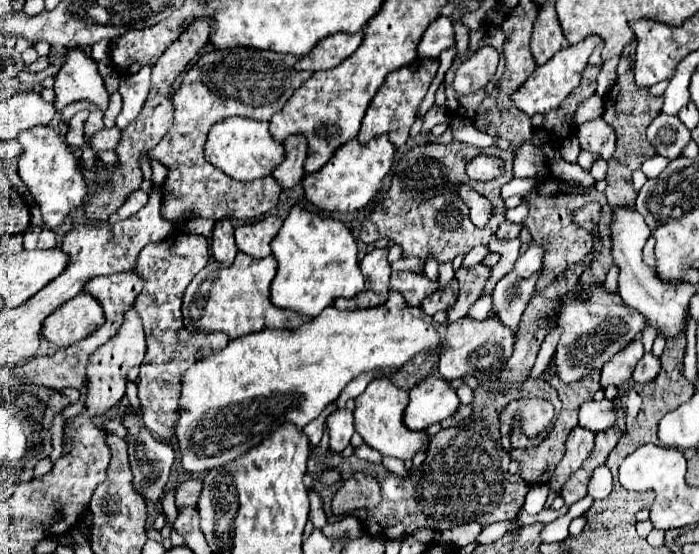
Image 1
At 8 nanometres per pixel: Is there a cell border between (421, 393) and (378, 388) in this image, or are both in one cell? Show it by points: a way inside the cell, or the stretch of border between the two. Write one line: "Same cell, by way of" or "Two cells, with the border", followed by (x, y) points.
Two cells, with the border (408, 392), (409, 402), (408, 404), (406, 404), (403, 417), (405, 427), (407, 427), (407, 429), (413, 430), (414, 432), (425, 430)

